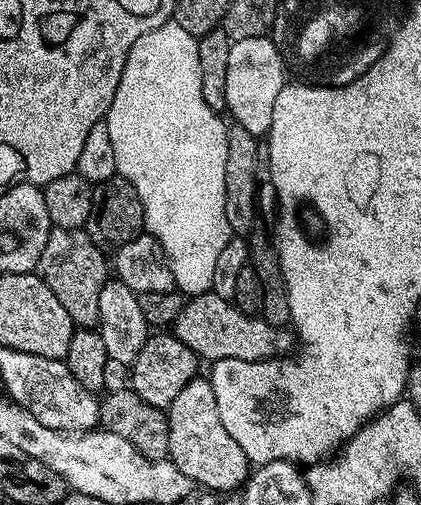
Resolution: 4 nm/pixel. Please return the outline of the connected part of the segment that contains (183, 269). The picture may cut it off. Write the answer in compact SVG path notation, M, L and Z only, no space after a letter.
M169 21L138 37L126 57L126 65L122 69L122 81L118 81L118 93L114 93L114 101L110 105L106 122L110 129L110 141L114 144L114 161L119 178L130 181L142 201L144 210L144 226L147 234L153 235L158 241L160 250L168 264L170 273L176 282L175 290L181 291L186 297L201 295L212 289L214 285L214 269L218 262L218 256L222 249L234 238L230 225L226 221L226 209L224 208L224 178L226 177L226 153L228 152L228 127L220 120L221 116L210 105L206 105L206 99L202 97L202 73L198 65L197 36L186 33L182 25L175 21Z

